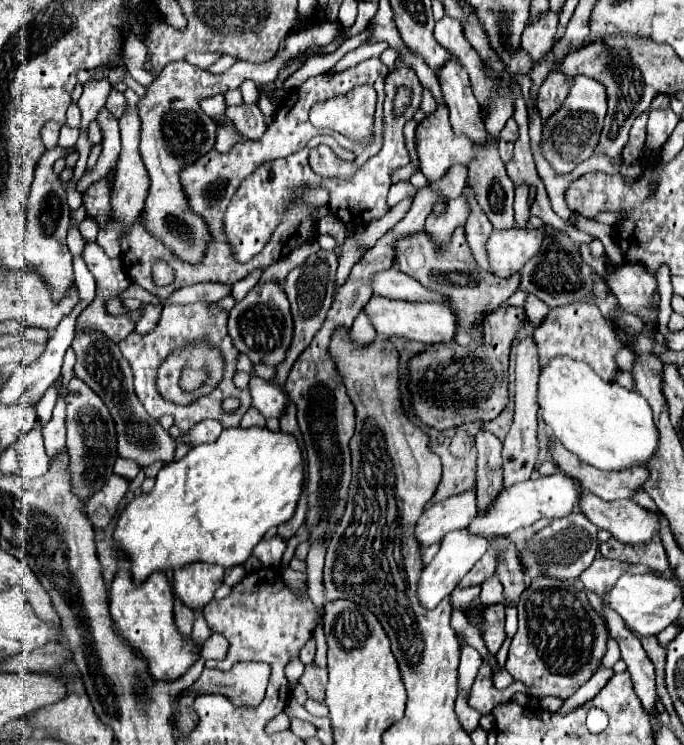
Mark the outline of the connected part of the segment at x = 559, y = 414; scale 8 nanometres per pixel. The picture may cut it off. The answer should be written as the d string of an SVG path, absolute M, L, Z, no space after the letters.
M555 356L541 368L537 404L555 438L569 452L599 470L645 466L657 452L657 428L645 398L617 382L601 380L587 364L569 356Z

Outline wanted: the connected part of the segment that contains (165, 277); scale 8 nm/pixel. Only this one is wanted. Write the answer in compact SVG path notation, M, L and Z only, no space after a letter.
M157 260L153 264L153 272L151 272L151 278L153 278L153 284L155 286L167 286L175 280L175 274L173 274L173 268L163 262L163 260Z

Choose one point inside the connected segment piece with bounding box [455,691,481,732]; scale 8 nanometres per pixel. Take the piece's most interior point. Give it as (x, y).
(468, 716)

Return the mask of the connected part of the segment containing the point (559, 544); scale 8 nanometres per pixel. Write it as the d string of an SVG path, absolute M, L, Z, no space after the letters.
M573 510L569 516L557 518L543 530L533 532L533 536L525 542L525 552L519 550L519 560L523 570L529 574L529 580L539 576L549 576L557 580L577 580L579 574L591 566L597 550L599 540L595 524L591 524L589 518L579 510Z

